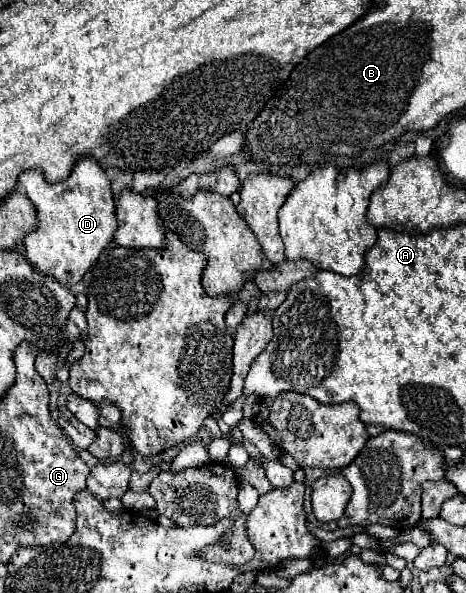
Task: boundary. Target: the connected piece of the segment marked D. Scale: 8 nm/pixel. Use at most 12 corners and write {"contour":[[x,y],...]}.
{"contour":[[93,158],[49,184],[19,176],[39,228],[25,256],[63,286],[81,282],[117,232]]}

